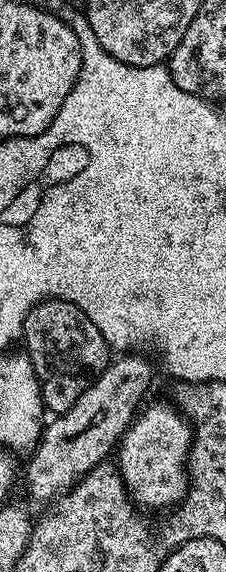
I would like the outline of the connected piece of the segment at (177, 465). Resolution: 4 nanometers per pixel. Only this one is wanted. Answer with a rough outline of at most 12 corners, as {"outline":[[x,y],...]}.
{"outline":[[172,403],[138,411],[115,449],[134,505],[189,488],[193,429]]}

